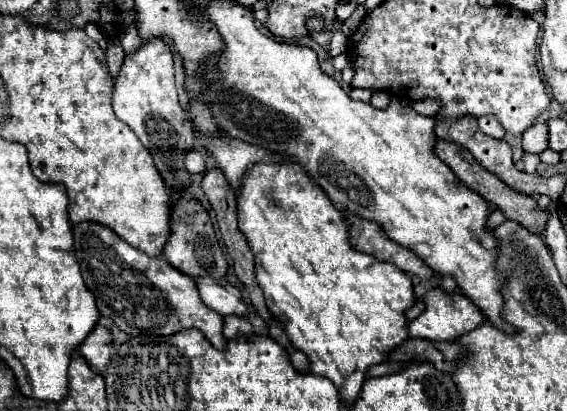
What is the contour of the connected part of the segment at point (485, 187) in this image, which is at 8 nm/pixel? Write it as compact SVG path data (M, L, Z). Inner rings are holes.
M436 142L436 154L458 174L458 178L476 194L480 194L486 202L492 202L504 216L514 218L518 222L522 222L524 226L530 226L530 230L538 230L540 234L544 232L544 224L546 224L546 212L538 208L536 200L532 200L528 194L522 194L518 190L508 188L500 178L496 178L494 174L490 174L488 170L482 170L482 166L478 166L478 162L474 162L474 158L470 158L470 154L466 154L466 150L458 150L456 146L450 146L450 142Z

